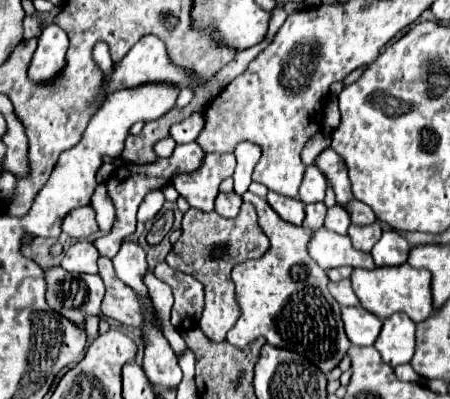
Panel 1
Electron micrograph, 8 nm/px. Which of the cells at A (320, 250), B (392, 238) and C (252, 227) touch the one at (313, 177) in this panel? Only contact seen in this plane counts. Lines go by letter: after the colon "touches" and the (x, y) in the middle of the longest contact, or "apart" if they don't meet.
A: apart
B: apart
C: apart

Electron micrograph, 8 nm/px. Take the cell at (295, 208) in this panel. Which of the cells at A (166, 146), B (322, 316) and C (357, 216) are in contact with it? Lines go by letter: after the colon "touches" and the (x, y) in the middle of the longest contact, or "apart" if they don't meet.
A: apart
B: touches (279, 215)
C: apart

